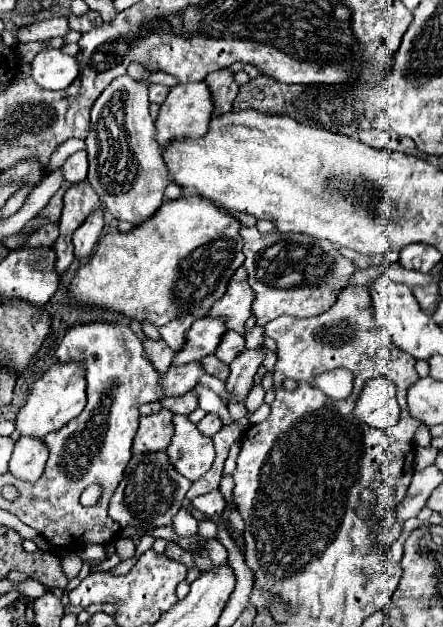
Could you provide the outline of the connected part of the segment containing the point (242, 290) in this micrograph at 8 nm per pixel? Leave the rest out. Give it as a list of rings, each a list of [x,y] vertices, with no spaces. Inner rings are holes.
[[[240,267],[234,273],[224,297],[216,301],[216,305],[212,305],[208,317],[222,317],[228,329],[244,333],[244,323],[252,315],[250,313],[252,301],[254,301],[254,291],[246,281],[246,271]]]

